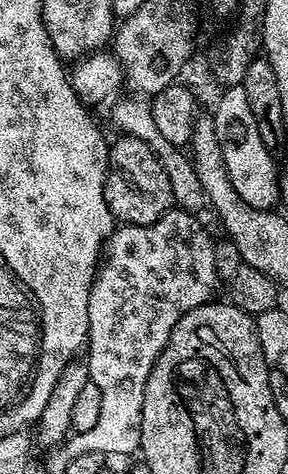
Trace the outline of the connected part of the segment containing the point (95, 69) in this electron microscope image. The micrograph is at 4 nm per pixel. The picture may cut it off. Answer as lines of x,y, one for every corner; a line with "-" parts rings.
95,51
88,56
84,56
76,62
77,66
70,74
70,81
81,102
87,107
95,108
103,105
112,105
109,117
112,123
122,134
137,137
138,140
145,141
150,148
155,147
155,139
165,139
158,132
157,125
154,124
153,113
150,102
143,97
128,95
125,99
118,99
121,89
123,90
125,80
123,69
118,59
107,51

